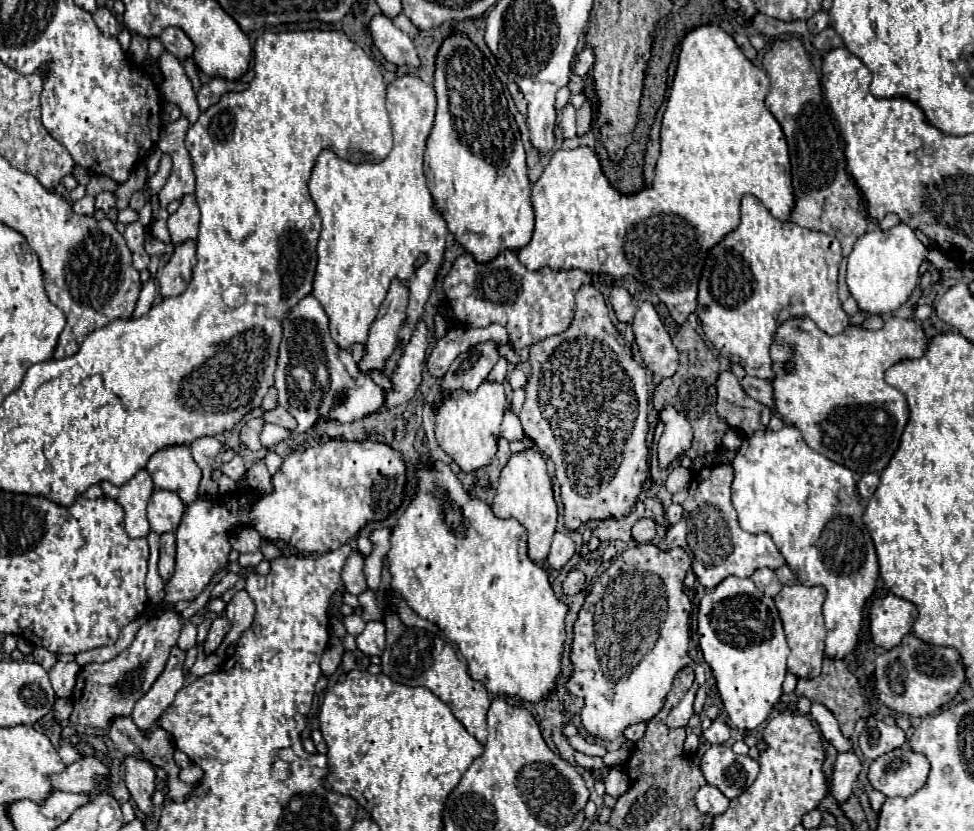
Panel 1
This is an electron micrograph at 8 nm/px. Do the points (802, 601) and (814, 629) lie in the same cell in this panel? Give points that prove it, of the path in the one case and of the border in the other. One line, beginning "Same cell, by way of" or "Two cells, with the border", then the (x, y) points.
Same cell, by way of (804, 628)

